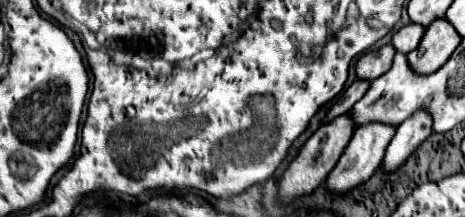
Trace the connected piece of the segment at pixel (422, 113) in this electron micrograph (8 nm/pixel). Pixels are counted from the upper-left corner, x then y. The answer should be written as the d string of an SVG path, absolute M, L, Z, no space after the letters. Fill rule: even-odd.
M418 109L396 129L396 135L390 141L382 161L384 171L398 169L414 153L414 149L430 135L432 135L432 113L428 109Z

